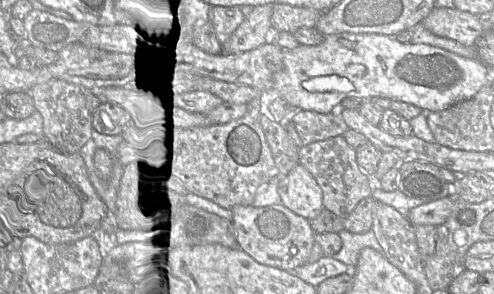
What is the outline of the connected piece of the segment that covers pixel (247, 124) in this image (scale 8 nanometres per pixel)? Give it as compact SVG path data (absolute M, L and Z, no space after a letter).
M261 91L247 105L246 114L236 120L205 127L164 128L164 147L166 150L165 165L171 176L184 188L186 193L205 198L222 208L232 209L235 205L252 205L256 192L272 178L279 176L271 149L266 141L260 124Z

